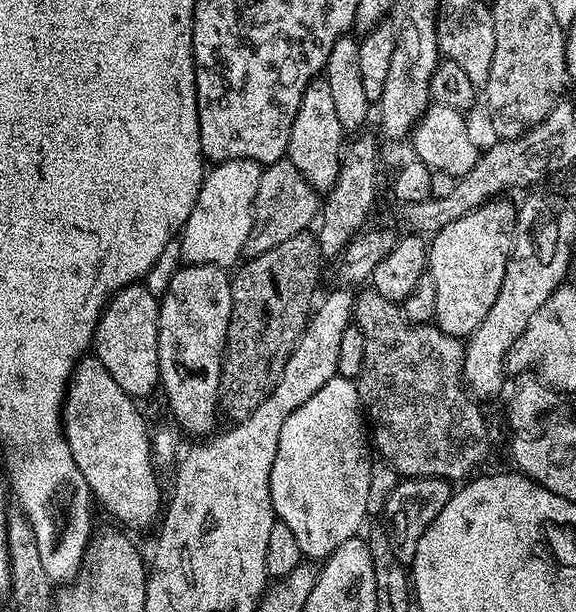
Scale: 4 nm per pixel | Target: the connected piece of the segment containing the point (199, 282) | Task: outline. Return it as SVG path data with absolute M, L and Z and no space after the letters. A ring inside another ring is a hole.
M183 264L180 267L159 298L157 356L161 394L167 397L167 406L175 417L174 425L180 431L207 436L221 418L219 381L233 308L231 278L222 266Z

